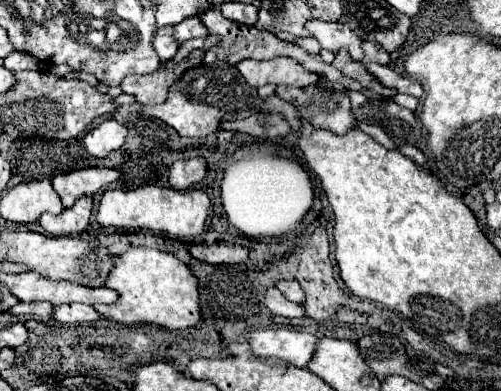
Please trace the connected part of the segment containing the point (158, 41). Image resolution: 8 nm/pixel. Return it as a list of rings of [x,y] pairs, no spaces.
[[[170,26],[158,28],[158,32],[154,34],[154,40],[152,40],[152,46],[162,62],[172,60],[178,50],[178,42],[174,42],[174,38],[172,38],[172,28]]]

